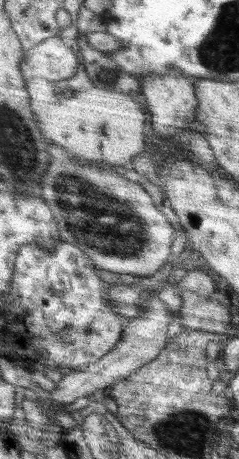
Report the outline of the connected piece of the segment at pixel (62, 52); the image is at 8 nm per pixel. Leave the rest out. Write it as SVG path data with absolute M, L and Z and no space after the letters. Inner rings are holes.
M57 36L31 48L29 57L21 62L21 71L25 72L25 77L43 75L47 81L61 81L73 77L77 65L79 61L71 50L70 42Z

